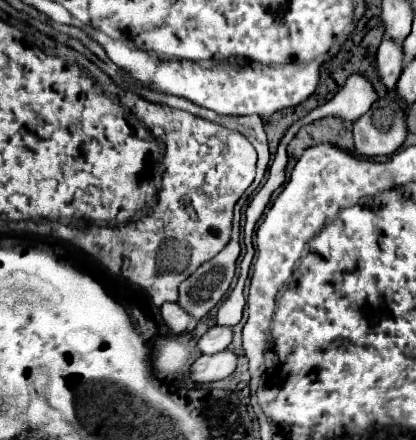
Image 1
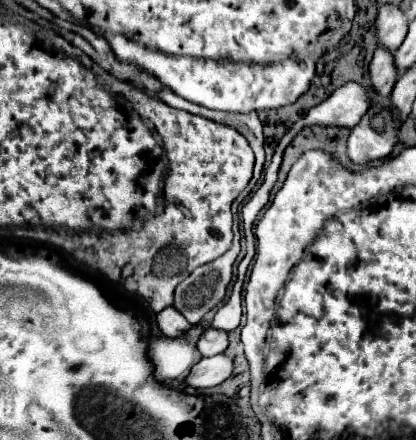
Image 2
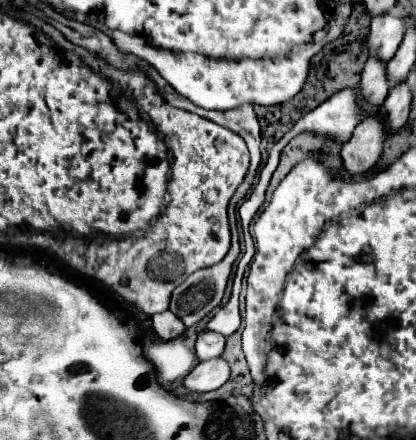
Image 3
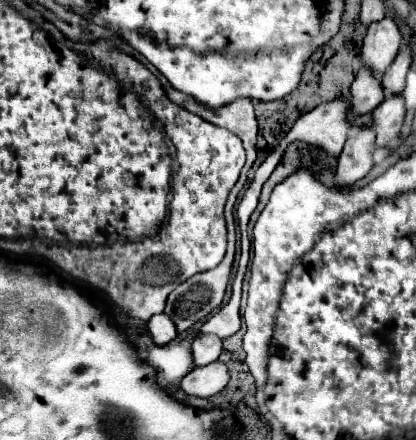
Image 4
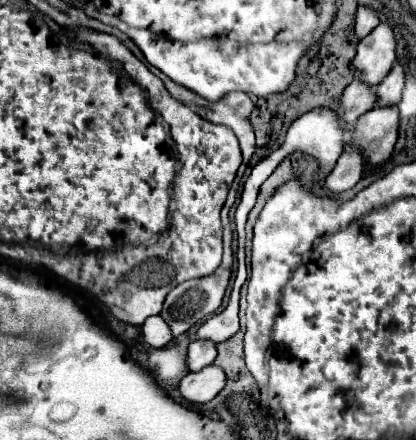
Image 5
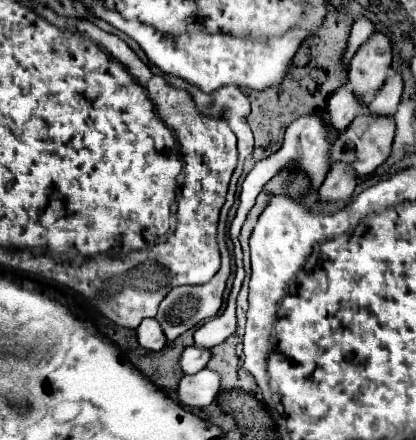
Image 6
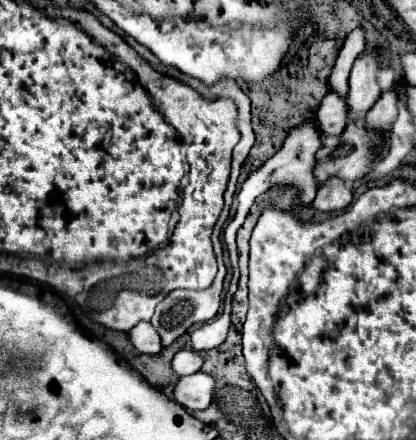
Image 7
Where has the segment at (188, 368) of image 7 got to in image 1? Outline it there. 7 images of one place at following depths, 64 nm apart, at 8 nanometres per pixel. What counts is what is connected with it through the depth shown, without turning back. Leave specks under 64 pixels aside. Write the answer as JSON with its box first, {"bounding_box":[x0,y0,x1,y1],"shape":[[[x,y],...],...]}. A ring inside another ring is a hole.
{"bounding_box":[198,326,232,354],"shape":[[[212,326],[200,340],[198,348],[204,354],[216,354],[220,350],[226,350],[232,342],[232,328],[228,326]]]}

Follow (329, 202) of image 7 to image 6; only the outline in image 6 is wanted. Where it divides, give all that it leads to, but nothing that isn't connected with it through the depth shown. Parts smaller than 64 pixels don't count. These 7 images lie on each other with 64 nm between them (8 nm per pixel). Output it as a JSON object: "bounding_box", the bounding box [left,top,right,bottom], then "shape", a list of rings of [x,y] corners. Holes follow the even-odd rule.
{"bounding_box":[320,162,356,202],"shape":[[[342,162],[342,164],[334,164],[324,180],[324,184],[320,186],[320,200],[328,200],[328,202],[336,202],[336,200],[346,200],[352,196],[356,188],[356,170]]]}

